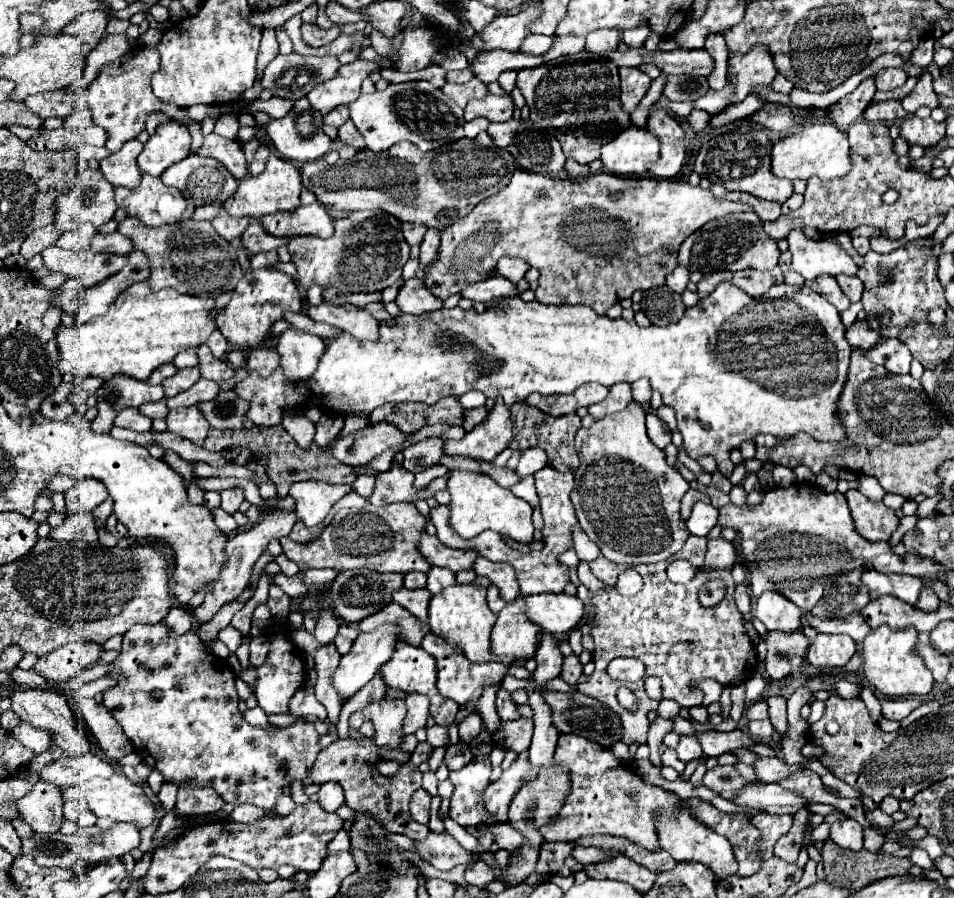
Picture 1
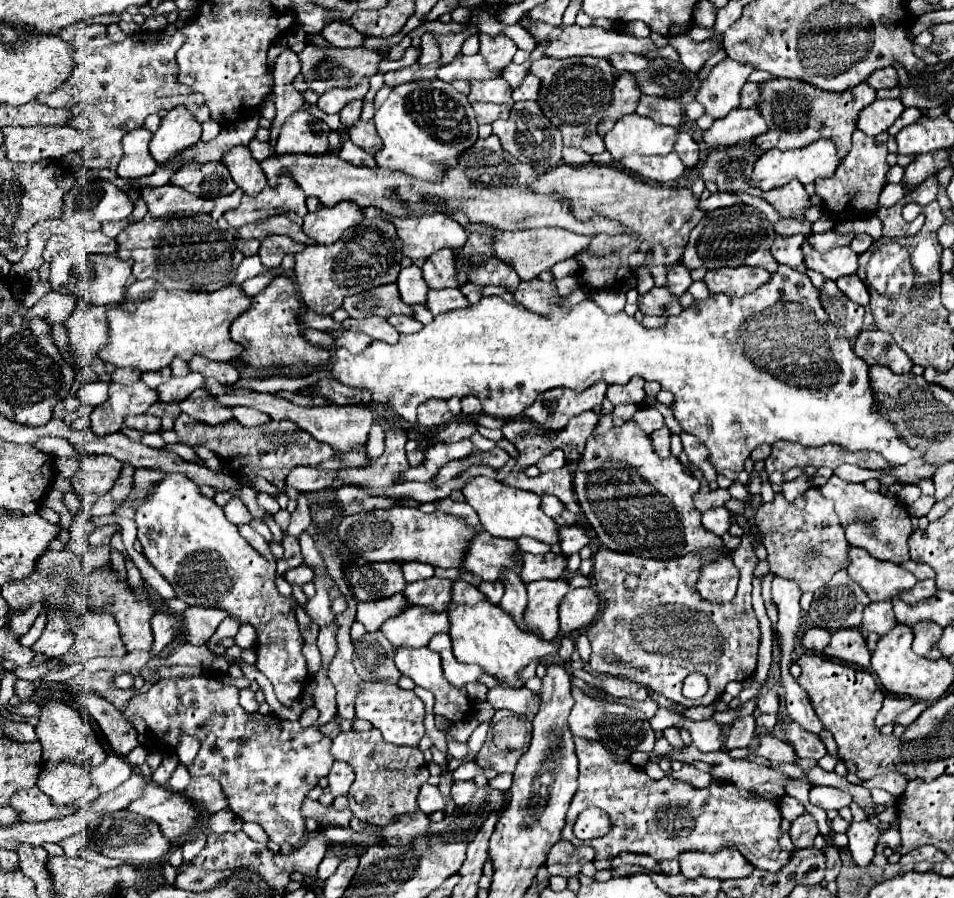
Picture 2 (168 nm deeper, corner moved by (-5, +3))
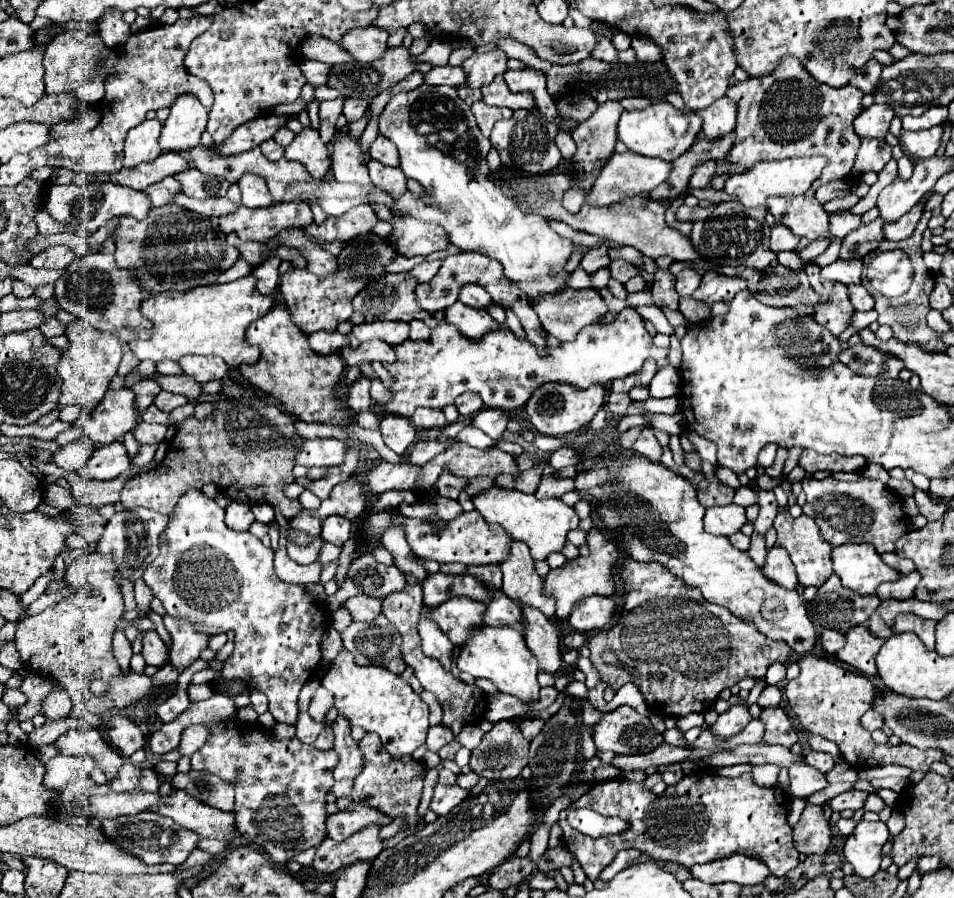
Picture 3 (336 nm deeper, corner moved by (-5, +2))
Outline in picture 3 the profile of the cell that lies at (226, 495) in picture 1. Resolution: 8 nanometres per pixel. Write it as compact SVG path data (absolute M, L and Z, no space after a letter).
M231 501L227 507L227 515L225 515L225 523L235 529L235 531L247 531L249 525L255 521L251 507L247 503L239 503L239 501Z

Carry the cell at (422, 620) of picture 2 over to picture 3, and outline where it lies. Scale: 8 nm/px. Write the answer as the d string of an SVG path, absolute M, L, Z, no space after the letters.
M451 597L449 601L433 607L427 613L427 619L437 623L439 629L455 645L463 645L463 637L467 637L467 629L471 629L471 625L483 625L481 613L483 613L483 603L465 597Z

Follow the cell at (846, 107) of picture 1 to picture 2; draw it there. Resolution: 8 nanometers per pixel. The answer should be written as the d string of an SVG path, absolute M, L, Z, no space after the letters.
M771 78L759 84L759 100L757 110L765 118L769 130L761 136L755 136L751 144L759 150L791 150L791 148L805 148L815 140L833 140L839 152L839 158L847 156L851 148L851 136L857 130L857 116L859 112L875 100L875 90L863 82L857 84L853 90L847 92L827 92L819 90L809 82L791 80L791 78Z

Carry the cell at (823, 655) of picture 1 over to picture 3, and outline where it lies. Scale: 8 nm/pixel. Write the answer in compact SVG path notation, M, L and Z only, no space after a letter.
M859 625L859 629L851 629L845 635L845 647L839 649L835 657L861 669L863 673L867 673L867 677L873 677L877 675L875 655L879 653L881 645L883 645L883 639L873 637L867 627Z

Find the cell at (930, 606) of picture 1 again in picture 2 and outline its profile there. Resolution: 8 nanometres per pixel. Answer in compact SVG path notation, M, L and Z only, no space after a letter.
M919 580L915 584L915 588L911 588L911 592L901 592L899 598L903 602L907 602L907 604L915 604L915 602L921 602L921 600L931 598L935 592L937 592L935 580Z

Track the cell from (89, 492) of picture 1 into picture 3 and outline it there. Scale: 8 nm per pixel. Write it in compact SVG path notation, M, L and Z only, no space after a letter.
M111 443L111 445L95 449L95 453L91 455L87 467L79 473L79 477L109 481L121 475L129 467L131 467L131 459L127 457L127 451L123 449L123 445Z

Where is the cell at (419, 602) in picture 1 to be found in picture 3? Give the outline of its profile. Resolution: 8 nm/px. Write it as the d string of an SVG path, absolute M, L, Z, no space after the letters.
M435 573L423 581L423 603L427 607L435 607L449 597L469 597L471 601L487 601L487 593L491 593L479 579L471 575L445 575Z

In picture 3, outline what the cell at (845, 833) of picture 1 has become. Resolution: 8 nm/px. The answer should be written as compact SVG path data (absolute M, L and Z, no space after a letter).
M859 821L843 847L843 855L853 865L855 875L873 877L879 871L881 847L887 839L889 829L883 821Z

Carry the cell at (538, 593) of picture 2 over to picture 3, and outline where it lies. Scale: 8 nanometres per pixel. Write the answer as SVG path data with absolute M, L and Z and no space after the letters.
M593 527L589 531L589 535L595 535L595 537L587 537L587 545L589 545L589 551L591 555L587 559L583 557L577 557L573 561L567 561L563 567L559 569L553 569L549 571L549 575L543 579L543 589L541 593L545 597L553 597L557 601L557 613L553 617L553 621L565 621L575 605L577 599L583 599L587 595L613 595L615 593L615 585L613 585L613 579L611 579L611 567L619 555L617 551L617 545L615 541L611 539L609 533L603 533L601 529Z

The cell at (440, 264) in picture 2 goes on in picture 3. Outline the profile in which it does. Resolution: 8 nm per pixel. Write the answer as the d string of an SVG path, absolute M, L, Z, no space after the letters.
M463 285L459 289L459 299L463 303L469 303L469 305L475 305L475 307L481 307L481 309L485 309L491 303L489 293L479 285Z

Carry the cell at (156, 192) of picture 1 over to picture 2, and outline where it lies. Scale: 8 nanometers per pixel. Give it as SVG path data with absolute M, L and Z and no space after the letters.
M165 184L159 188L143 188L141 198L147 202L149 214L163 216L167 212L205 212L211 214L215 208L213 200L191 196L191 192L183 192L183 188L175 188L173 184Z

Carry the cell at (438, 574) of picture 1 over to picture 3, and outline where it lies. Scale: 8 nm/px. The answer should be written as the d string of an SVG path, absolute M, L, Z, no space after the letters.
M495 591L491 595L491 601L487 603L487 611L483 613L483 623L487 623L487 625L511 625L523 633L521 619L523 619L523 615L519 613L519 607L503 591Z

